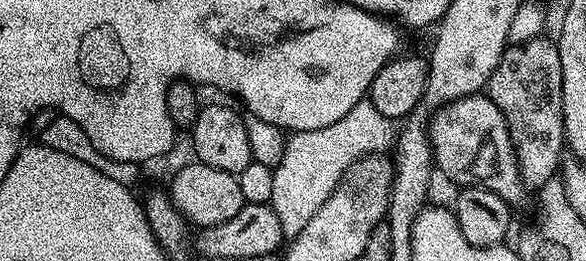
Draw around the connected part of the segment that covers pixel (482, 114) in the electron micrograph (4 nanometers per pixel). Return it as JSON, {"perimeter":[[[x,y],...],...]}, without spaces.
{"perimeter":[[[486,93],[454,99],[432,114],[429,120],[431,154],[434,166],[460,188],[484,187],[505,202],[518,205],[523,199],[524,184],[519,178],[519,166],[505,125],[501,109],[493,105]]]}

